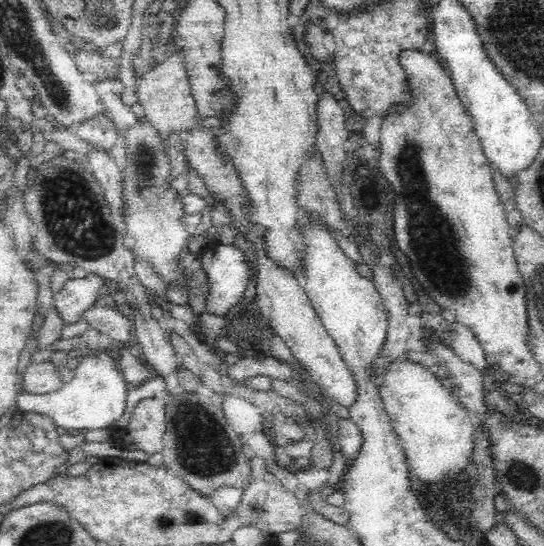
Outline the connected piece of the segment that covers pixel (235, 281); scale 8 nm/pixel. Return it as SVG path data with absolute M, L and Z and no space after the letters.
M222 242L200 254L200 261L208 278L207 310L222 316L245 291L251 268L239 246Z

